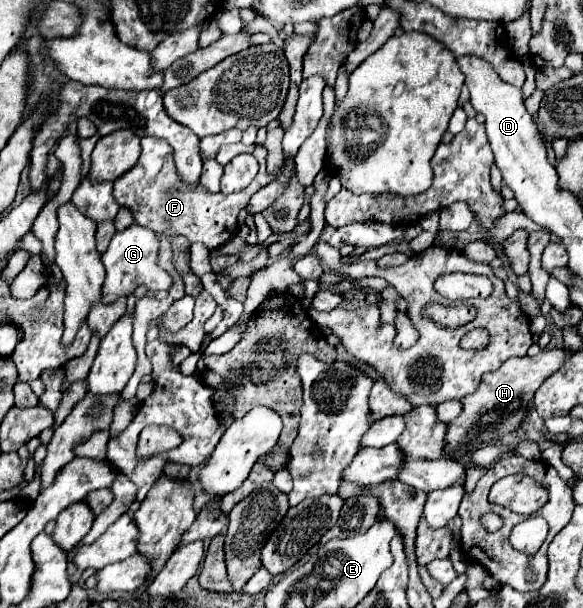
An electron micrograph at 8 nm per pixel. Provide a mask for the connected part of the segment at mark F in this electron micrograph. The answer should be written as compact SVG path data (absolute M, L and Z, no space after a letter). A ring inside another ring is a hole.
M142 137L142 155L140 155L140 161L134 169L130 169L126 175L122 175L120 179L114 181L114 199L120 207L126 207L132 211L134 215L134 221L142 227L148 227L152 229L154 233L158 233L162 237L162 243L164 243L164 249L162 249L162 259L160 265L172 275L174 283L166 295L166 299L158 301L156 297L142 297L138 303L136 303L136 317L134 317L134 333L132 333L132 341L134 341L134 349L136 349L136 355L138 355L138 361L136 361L136 373L132 375L132 379L128 381L126 389L122 391L122 397L124 399L132 399L136 395L136 387L140 383L140 379L144 375L152 375L152 363L146 359L146 353L144 353L144 347L146 347L146 331L148 331L148 321L150 319L156 319L160 315L164 315L168 311L168 307L176 301L176 299L182 299L184 297L184 281L182 277L176 273L174 269L174 263L172 263L172 237L176 235L184 235L188 237L192 243L202 243L204 247L208 247L210 251L212 249L218 249L222 247L224 243L228 243L236 233L238 233L238 213L246 207L248 199L262 187L266 187L268 183L272 183L272 179L276 179L280 173L282 173L282 167L274 173L274 175L268 175L266 173L266 157L268 157L268 151L266 147L262 145L242 145L242 143L236 143L236 145L228 145L228 147L222 147L218 151L220 155L220 165L226 165L228 161L232 161L238 153L250 153L258 159L260 163L260 171L258 175L254 177L254 181L244 189L244 191L238 191L238 193L232 193L232 195L224 195L224 193L210 193L206 191L206 187L196 187L196 191L188 191L188 187L184 187L180 183L180 177L176 175L176 165L174 165L174 151L172 147L168 147L168 141L164 139L158 139L158 137Z

